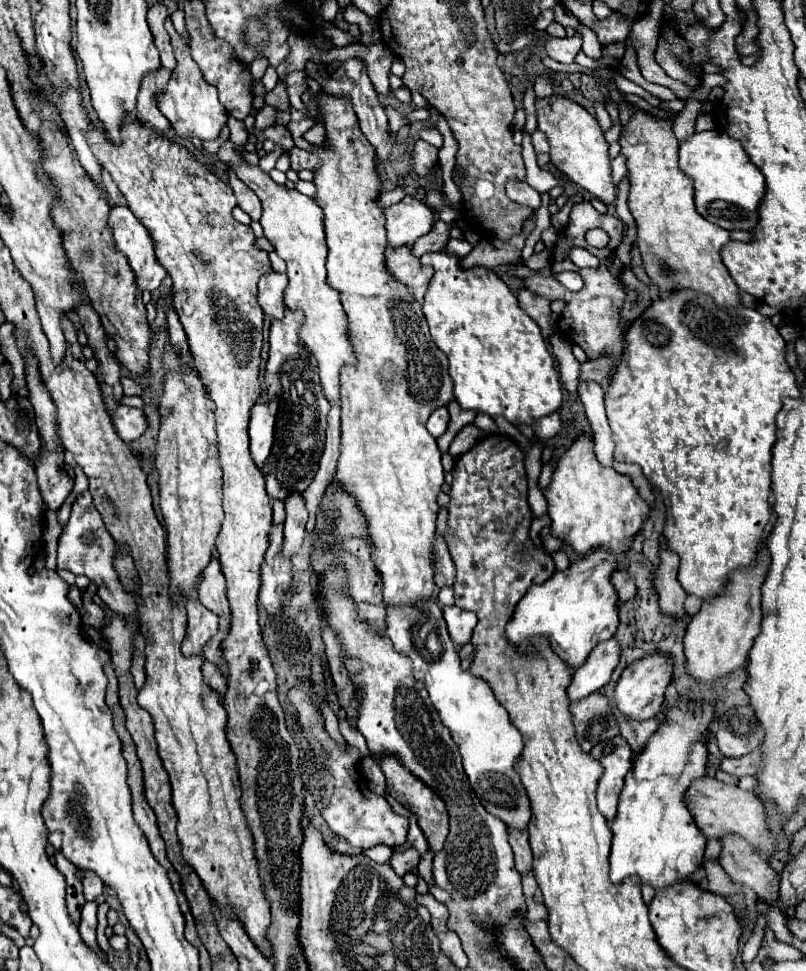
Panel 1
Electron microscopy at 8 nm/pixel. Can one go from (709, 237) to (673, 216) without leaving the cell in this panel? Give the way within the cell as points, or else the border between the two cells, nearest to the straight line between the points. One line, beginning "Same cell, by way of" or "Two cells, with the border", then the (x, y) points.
Same cell, by way of (691, 229)

